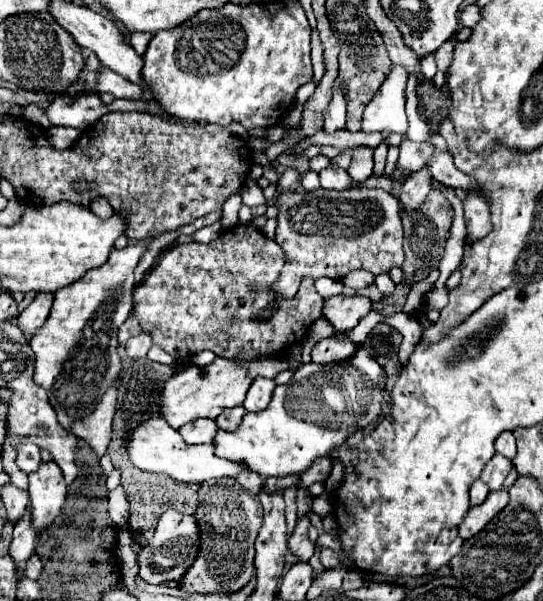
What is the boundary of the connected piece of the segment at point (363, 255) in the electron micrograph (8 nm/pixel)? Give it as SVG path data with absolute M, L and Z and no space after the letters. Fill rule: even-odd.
M347 188L347 190L311 190L311 192L285 192L277 198L281 214L277 216L277 236L275 242L285 250L287 264L281 270L279 278L271 286L275 294L281 298L293 298L297 294L297 286L301 278L309 276L313 280L327 276L333 280L343 280L349 270L365 268L371 274L379 276L389 272L393 266L403 264L403 228L401 228L400 203L393 194L375 188Z

